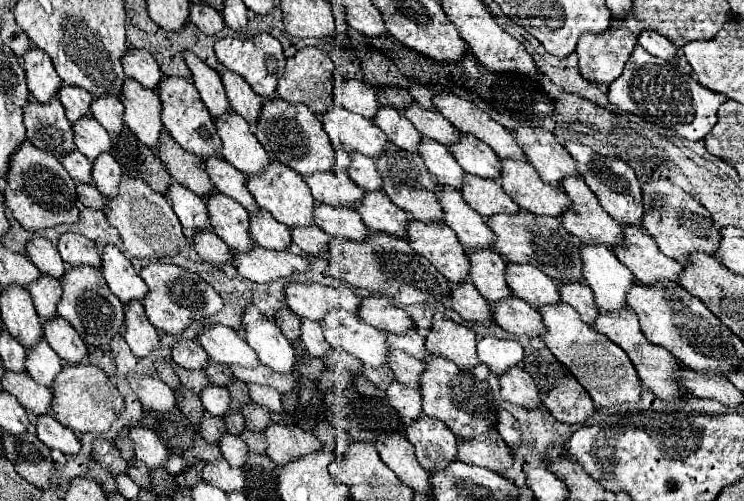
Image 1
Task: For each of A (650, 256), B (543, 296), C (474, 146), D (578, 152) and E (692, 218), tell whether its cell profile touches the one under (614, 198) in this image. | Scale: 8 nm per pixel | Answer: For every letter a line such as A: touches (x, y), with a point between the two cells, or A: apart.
A: touches (632, 226)
B: apart
C: apart
D: touches (591, 164)
E: touches (643, 205)

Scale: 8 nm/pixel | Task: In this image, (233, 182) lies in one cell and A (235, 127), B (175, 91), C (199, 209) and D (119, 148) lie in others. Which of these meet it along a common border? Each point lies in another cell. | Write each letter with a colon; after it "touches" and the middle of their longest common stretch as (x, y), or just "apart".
A: touches (234, 167)
B: touches (213, 156)
C: apart
D: apart

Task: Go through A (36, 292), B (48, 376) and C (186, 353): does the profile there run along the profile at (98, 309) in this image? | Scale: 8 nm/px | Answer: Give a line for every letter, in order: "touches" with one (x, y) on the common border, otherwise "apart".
A: touches (60, 297)
B: apart
C: apart

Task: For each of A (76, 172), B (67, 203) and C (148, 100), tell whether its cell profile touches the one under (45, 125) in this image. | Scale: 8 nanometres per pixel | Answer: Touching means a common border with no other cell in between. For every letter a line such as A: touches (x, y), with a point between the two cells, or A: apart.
A: touches (66, 154)
B: touches (43, 150)
C: apart

